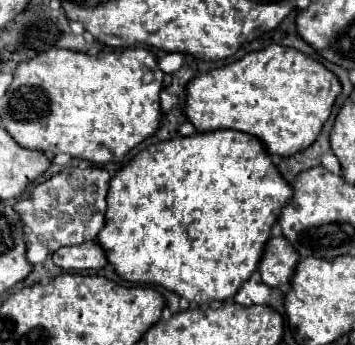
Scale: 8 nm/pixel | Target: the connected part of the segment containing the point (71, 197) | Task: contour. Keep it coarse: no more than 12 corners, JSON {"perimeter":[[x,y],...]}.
{"perimeter":[[67,168],[31,188],[27,240],[75,246],[105,226],[111,174]]}

